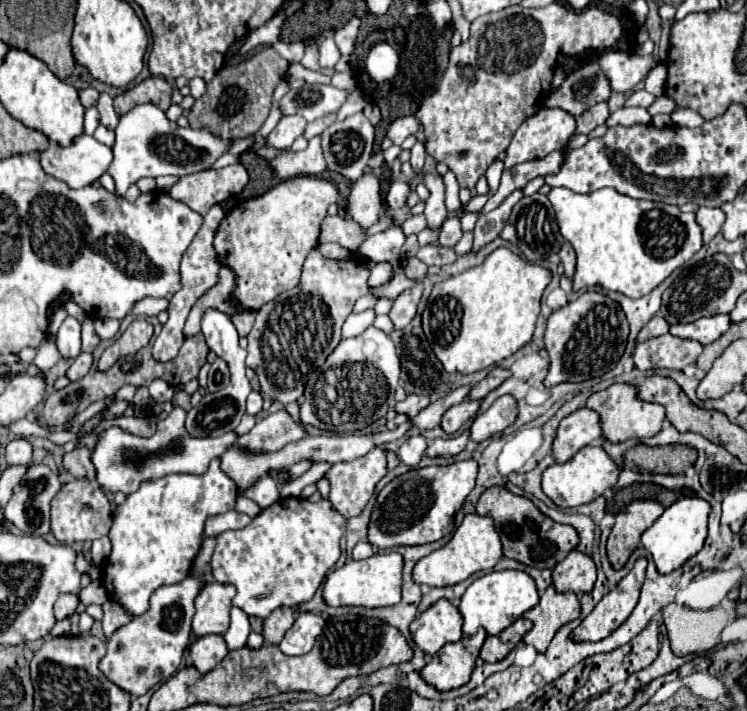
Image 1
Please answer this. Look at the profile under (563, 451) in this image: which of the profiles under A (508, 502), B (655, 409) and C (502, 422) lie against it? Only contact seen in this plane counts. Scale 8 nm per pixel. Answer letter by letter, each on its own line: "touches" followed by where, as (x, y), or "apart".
A: apart
B: touches (600, 418)
C: apart

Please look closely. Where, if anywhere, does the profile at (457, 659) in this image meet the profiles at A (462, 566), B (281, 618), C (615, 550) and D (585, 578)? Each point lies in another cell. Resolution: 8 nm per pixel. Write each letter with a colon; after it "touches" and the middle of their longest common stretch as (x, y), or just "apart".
A: apart
B: apart
C: apart
D: apart

